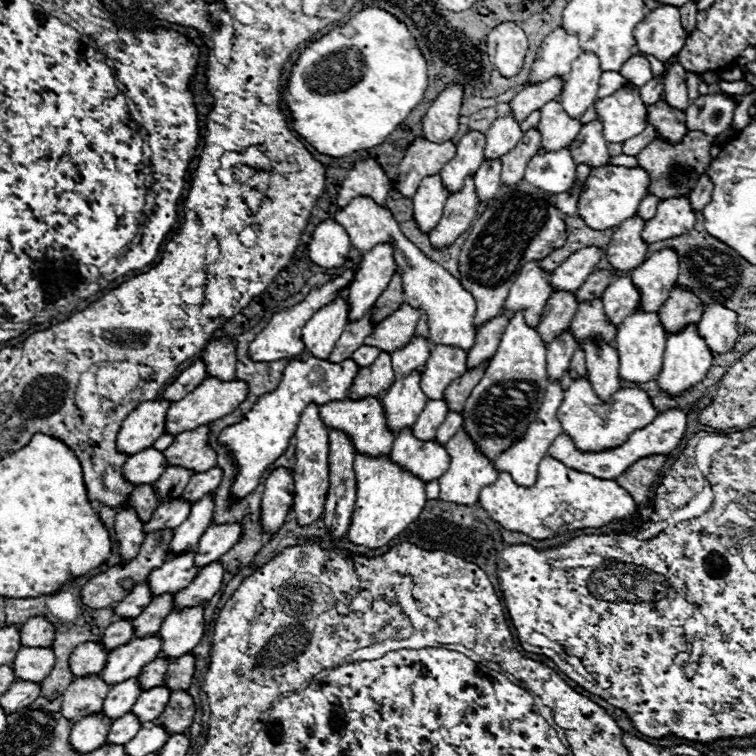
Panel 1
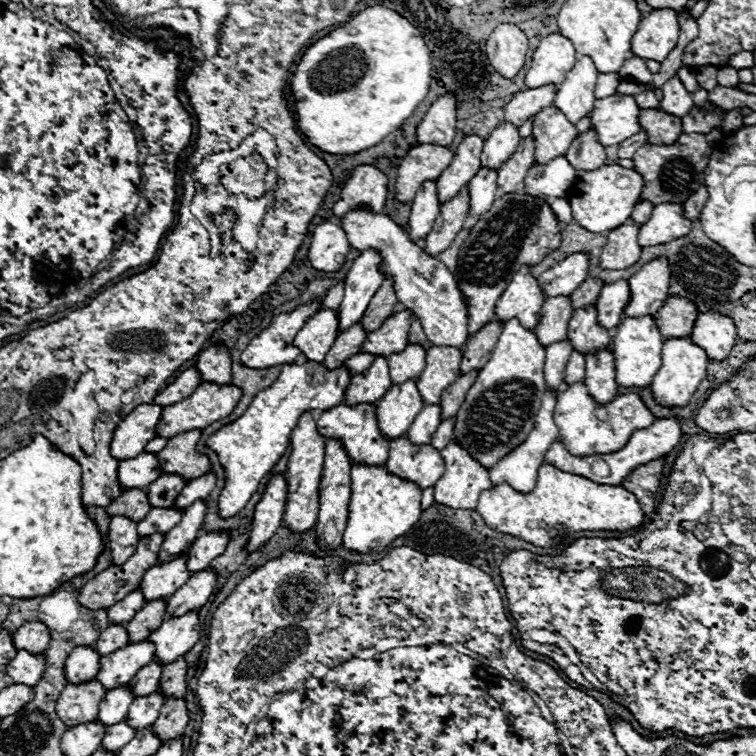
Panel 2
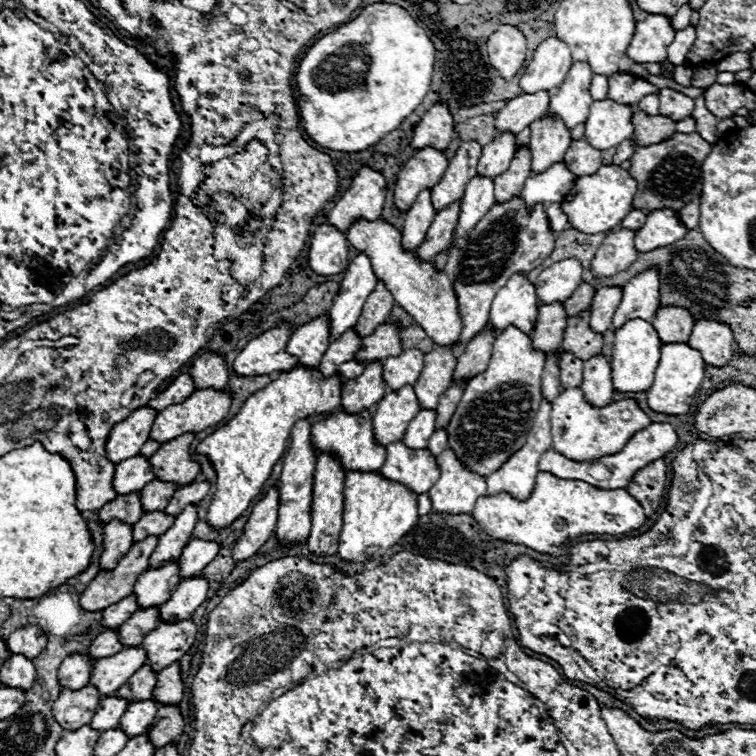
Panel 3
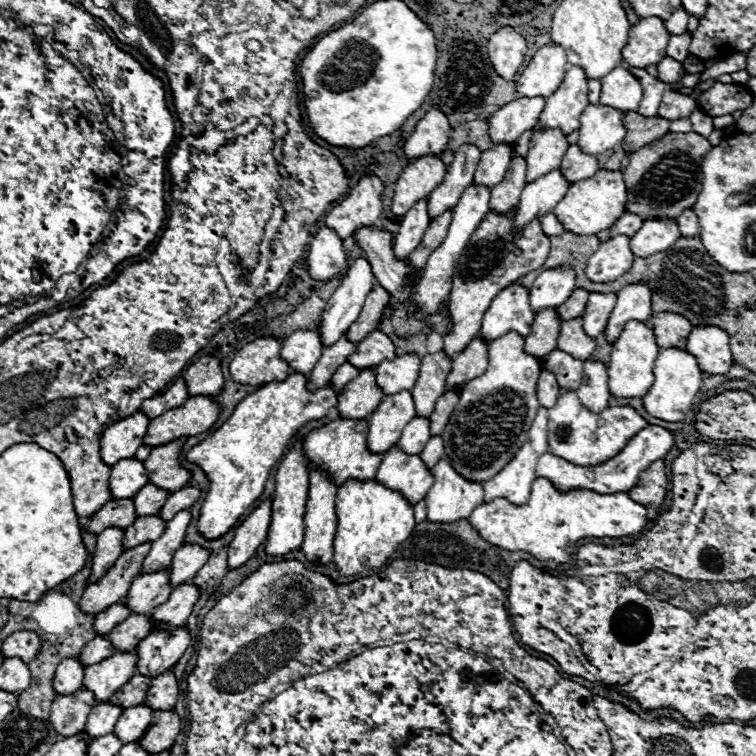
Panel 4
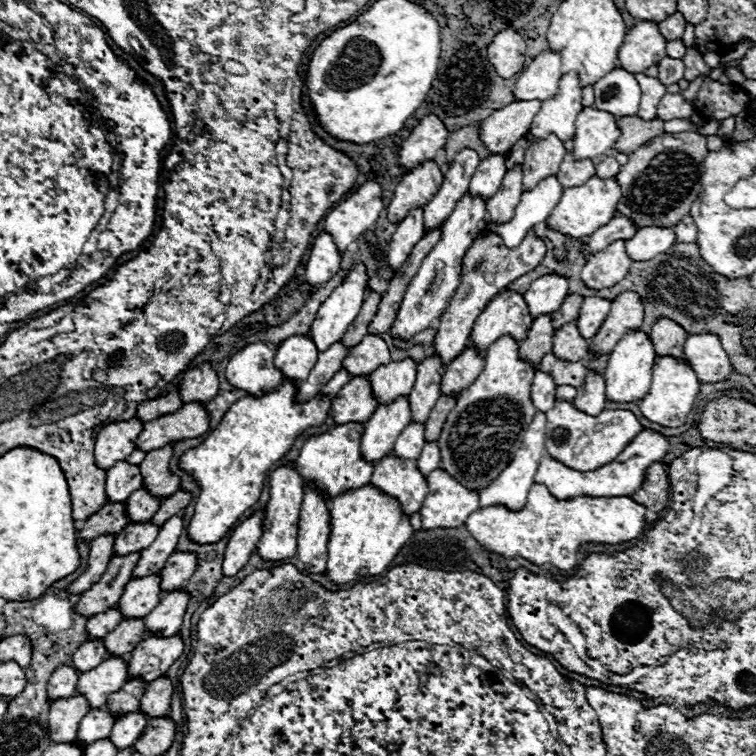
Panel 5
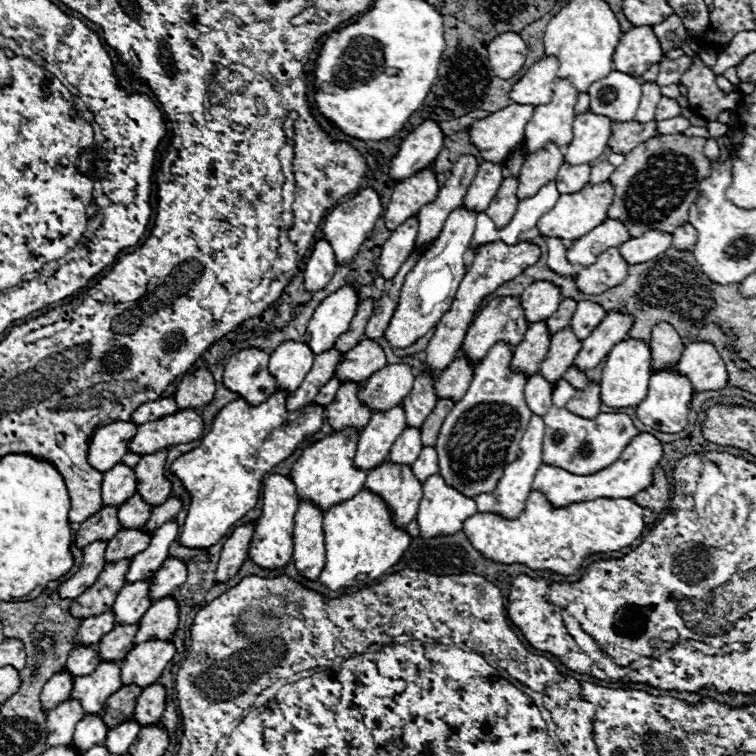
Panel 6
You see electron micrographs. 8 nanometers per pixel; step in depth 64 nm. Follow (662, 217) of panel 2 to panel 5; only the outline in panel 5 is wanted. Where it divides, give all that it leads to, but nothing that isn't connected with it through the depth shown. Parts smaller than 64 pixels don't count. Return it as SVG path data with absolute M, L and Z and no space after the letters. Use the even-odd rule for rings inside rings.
M646 226L640 228L630 240L626 240L626 252L632 260L650 260L656 254L666 252L676 242L674 228Z

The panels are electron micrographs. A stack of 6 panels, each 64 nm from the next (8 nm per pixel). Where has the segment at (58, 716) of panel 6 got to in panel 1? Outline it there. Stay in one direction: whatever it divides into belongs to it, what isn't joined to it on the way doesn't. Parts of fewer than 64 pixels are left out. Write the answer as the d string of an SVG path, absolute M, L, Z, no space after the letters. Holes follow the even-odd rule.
M98 674L76 678L74 684L70 684L70 688L66 688L64 692L62 714L68 720L78 722L84 716L100 712L110 688L112 686L106 684Z

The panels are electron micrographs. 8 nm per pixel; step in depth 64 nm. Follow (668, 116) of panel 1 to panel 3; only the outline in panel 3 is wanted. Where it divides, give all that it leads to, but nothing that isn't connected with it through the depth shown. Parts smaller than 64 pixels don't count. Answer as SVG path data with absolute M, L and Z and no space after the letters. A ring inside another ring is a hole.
M640 108L634 110L632 124L634 124L634 136L640 146L664 142L664 140L672 138L672 134L676 134L676 120L672 120L668 116L660 116L660 114L650 116L650 114L642 112Z

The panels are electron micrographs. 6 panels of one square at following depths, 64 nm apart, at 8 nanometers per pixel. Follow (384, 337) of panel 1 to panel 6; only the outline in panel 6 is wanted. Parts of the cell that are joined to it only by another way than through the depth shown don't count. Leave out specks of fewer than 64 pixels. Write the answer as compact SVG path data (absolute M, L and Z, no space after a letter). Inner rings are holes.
M364 338L360 344L356 344L352 350L348 350L338 364L338 376L342 382L364 382L368 376L372 376L376 370L384 368L388 364L386 354L382 346L376 340Z

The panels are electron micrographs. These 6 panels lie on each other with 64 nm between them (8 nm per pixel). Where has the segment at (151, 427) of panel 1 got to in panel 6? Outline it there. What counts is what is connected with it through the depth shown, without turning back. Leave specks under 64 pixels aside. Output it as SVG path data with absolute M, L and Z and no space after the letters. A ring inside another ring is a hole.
M112 422L98 428L90 440L88 452L92 468L106 472L114 464L122 462L122 458L130 452L128 444L136 436L136 430L138 426L134 422Z

